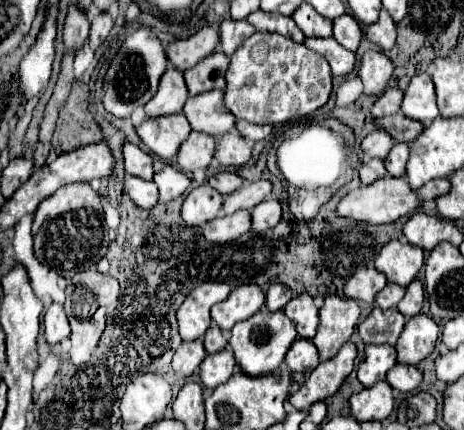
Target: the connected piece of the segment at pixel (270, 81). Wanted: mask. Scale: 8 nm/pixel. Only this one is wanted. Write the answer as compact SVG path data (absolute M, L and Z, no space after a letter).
M255 32L231 56L227 70L225 106L237 116L253 124L279 124L307 116L327 104L333 90L329 62L297 44L291 38L269 32Z

